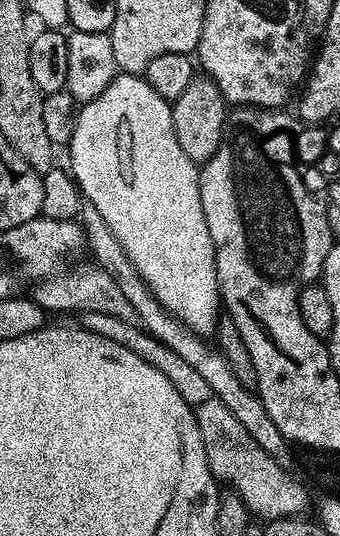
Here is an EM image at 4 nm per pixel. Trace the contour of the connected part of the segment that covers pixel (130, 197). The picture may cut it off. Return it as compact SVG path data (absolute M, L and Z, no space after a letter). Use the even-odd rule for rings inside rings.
M118 72L103 95L80 106L75 135L69 140L67 152L68 168L84 200L93 204L106 220L107 227L155 299L187 323L187 327L202 335L212 334L223 305L217 288L215 247L211 243L211 231L207 231L207 219L203 219L199 167L187 159L183 147L179 147L179 139L175 139L172 104L162 99L159 91L145 82L144 76Z

